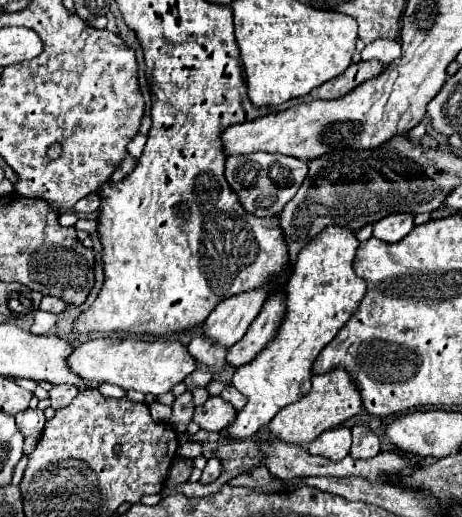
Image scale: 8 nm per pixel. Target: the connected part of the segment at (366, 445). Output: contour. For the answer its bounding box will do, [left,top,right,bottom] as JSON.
[351,426,379,458]

